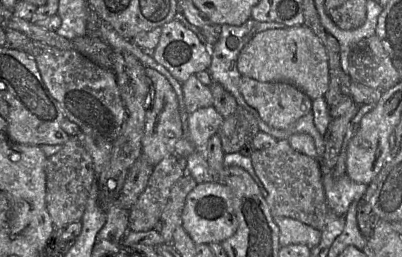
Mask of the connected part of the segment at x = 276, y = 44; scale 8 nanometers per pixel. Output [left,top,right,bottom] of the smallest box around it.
[237,26,329,100]

